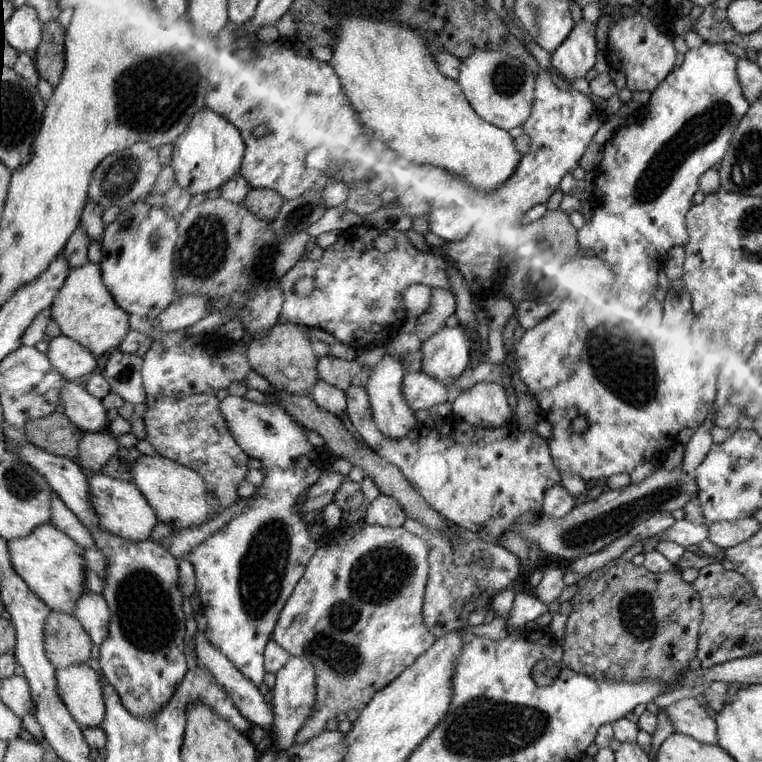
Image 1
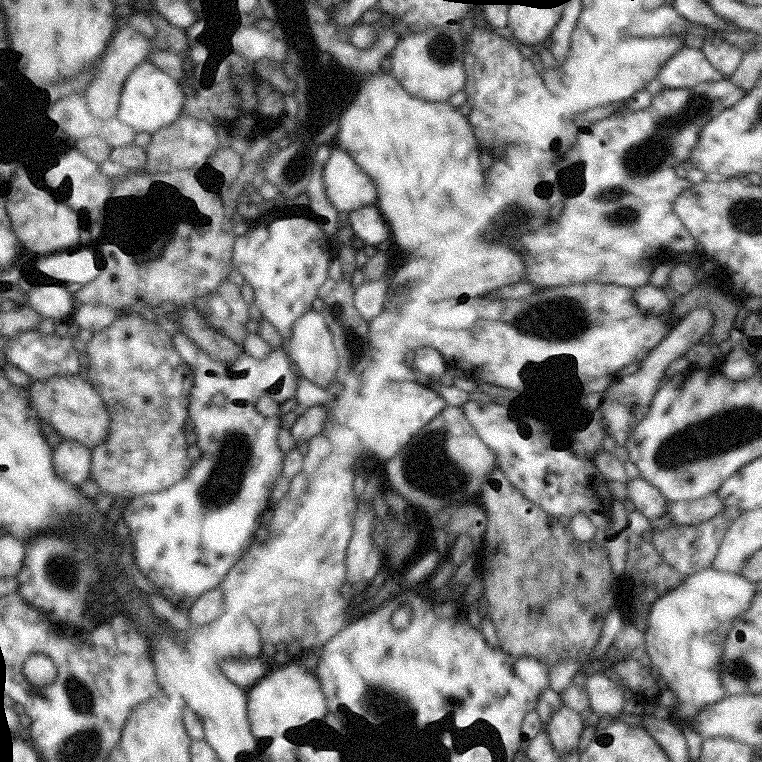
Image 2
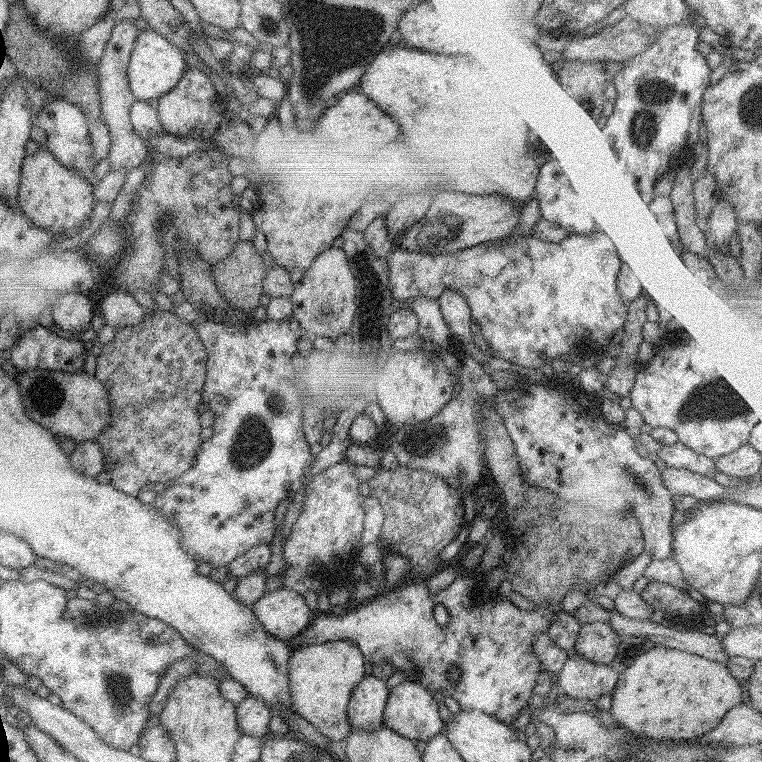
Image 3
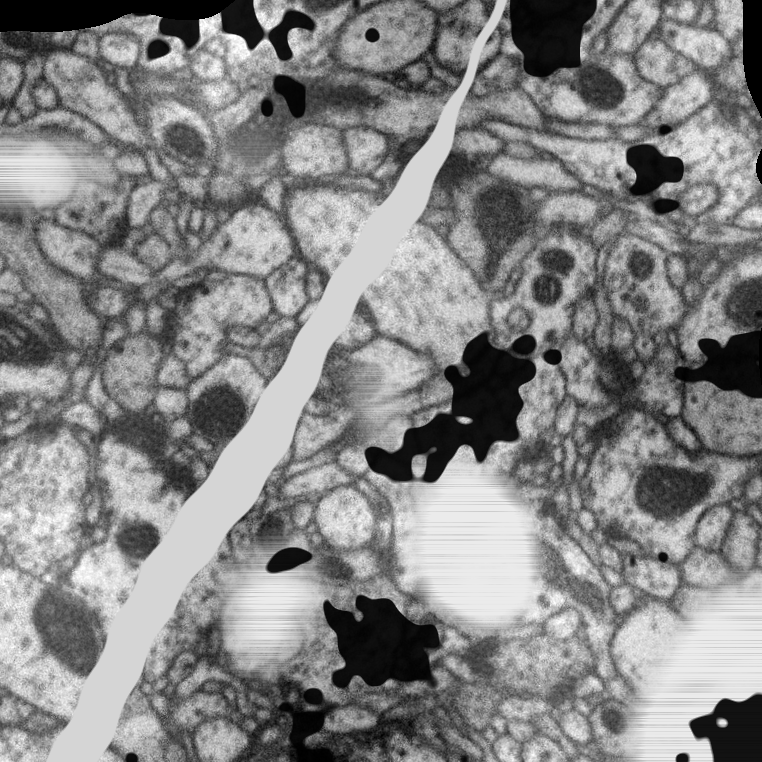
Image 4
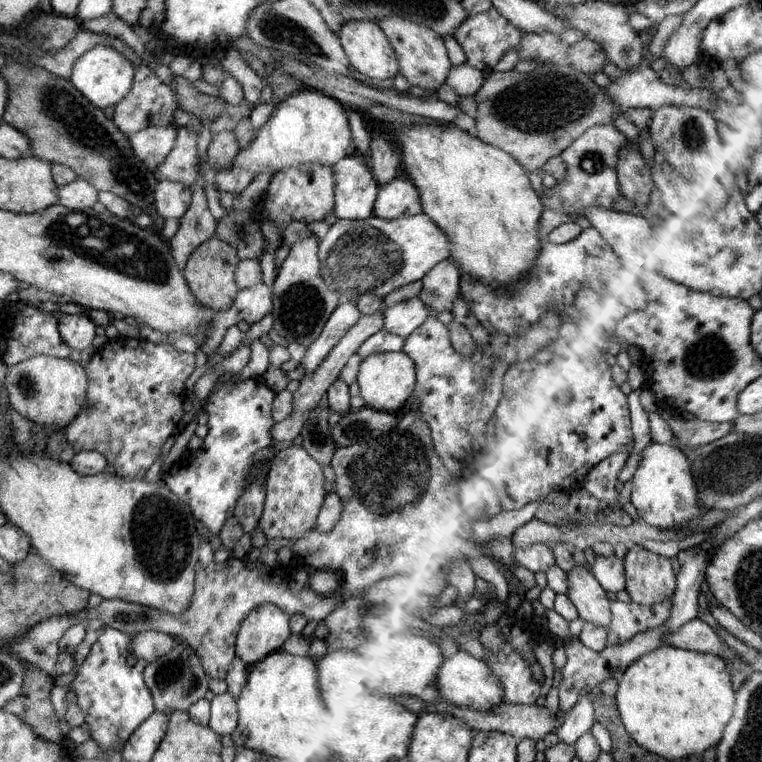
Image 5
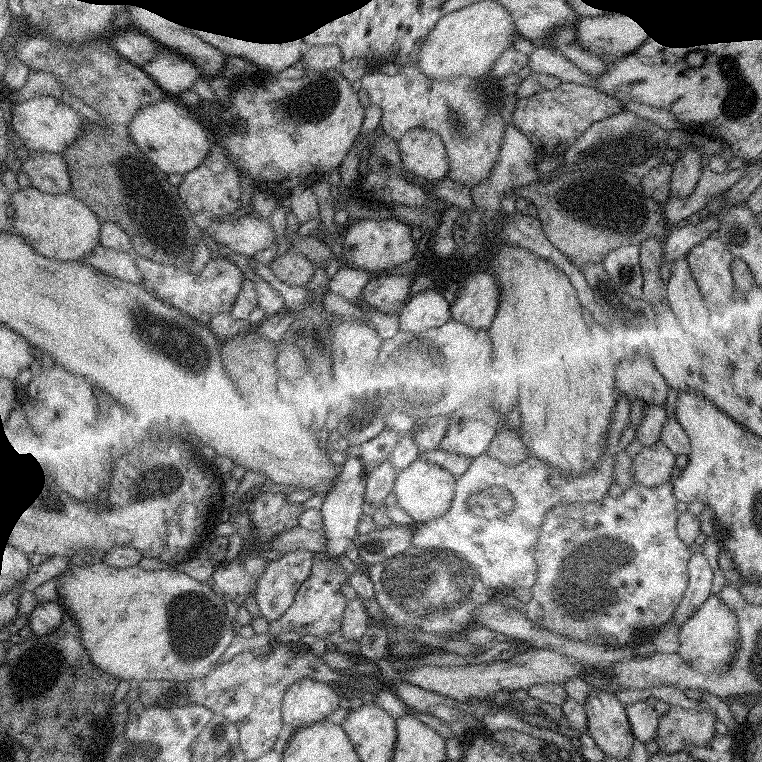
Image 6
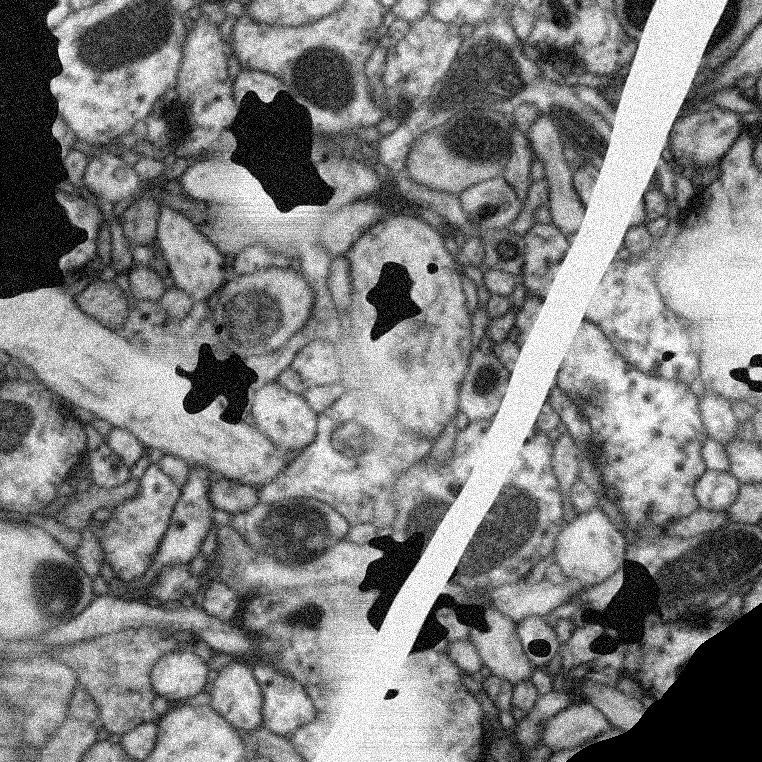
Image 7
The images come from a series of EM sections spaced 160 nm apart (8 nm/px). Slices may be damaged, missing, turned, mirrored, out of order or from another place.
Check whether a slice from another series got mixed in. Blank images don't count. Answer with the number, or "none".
none

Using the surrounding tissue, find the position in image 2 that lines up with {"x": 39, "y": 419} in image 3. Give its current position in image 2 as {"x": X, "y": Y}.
{"x": 27, "y": 410}

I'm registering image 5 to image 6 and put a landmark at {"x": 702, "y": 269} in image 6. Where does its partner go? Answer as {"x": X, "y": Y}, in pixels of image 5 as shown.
{"x": 678, "y": 139}

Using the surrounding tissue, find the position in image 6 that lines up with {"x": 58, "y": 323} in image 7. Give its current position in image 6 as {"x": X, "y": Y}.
{"x": 198, "y": 383}

